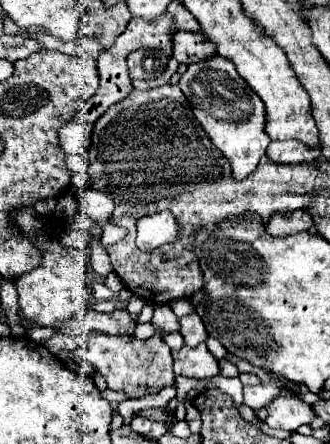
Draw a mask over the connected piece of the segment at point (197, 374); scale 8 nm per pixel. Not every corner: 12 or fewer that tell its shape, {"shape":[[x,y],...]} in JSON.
{"shape":[[206,343],[172,351],[174,373],[210,379],[220,373]]}

